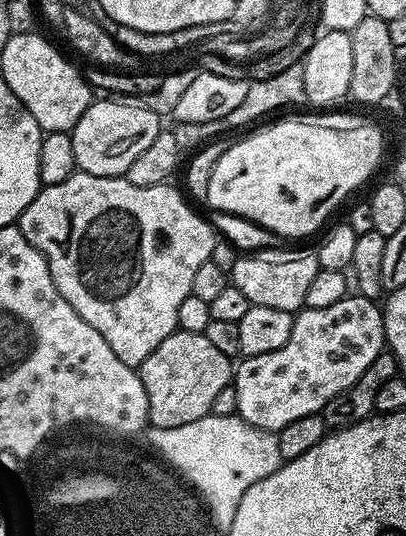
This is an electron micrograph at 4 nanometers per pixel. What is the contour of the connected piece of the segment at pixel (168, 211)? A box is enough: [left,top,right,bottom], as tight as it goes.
[19,171,218,367]

